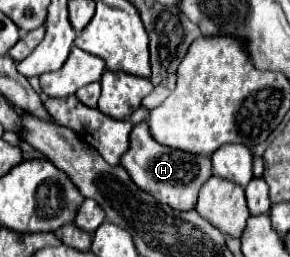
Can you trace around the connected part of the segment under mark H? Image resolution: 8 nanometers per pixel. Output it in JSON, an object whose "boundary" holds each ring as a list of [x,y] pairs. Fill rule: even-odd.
{"boundary":[[[140,123],[132,129],[130,149],[122,157],[122,167],[128,171],[132,181],[146,193],[150,193],[156,201],[170,205],[178,211],[190,211],[196,207],[200,187],[212,177],[210,157],[192,157],[188,153],[180,153],[174,149],[164,149],[164,145],[156,145],[152,135],[148,133],[148,125]]]}

